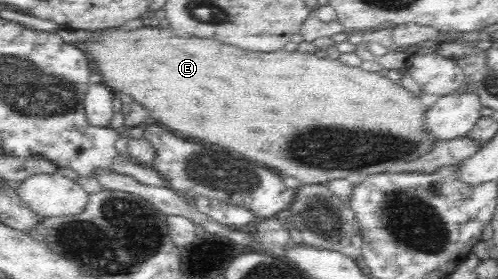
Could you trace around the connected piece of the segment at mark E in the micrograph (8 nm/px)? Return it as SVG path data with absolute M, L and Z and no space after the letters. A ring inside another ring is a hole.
M119 27L110 28L105 32L103 38L99 40L91 39L85 41L87 54L97 71L99 81L108 86L114 93L129 94L132 100L139 102L147 108L148 120L166 127L183 138L197 138L209 144L219 144L235 154L241 154L243 158L249 158L261 166L273 168L279 174L285 174L283 177L293 177L301 182L301 185L321 185L327 184L331 180L364 180L371 174L381 174L381 172L403 173L407 171L407 164L419 160L425 153L431 152L435 145L441 141L426 132L426 112L431 106L425 105L421 101L420 92L409 92L400 82L392 81L384 72L369 72L357 66L348 66L340 62L337 58L327 56L324 58L317 57L314 54L301 53L299 51L287 52L284 49L281 52L245 52L227 44L219 44L215 40L199 40L199 38L177 38L169 28L139 28L133 32L121 32Z

